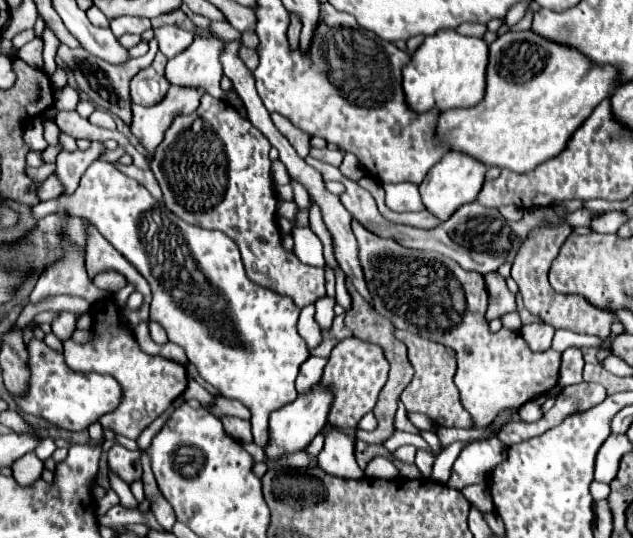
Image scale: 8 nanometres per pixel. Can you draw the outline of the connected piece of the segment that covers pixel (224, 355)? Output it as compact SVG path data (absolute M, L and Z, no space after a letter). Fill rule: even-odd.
M93 161L89 169L83 173L77 191L71 197L59 197L51 201L37 203L33 207L35 217L45 217L57 211L57 205L65 205L69 213L75 217L87 219L97 225L101 235L119 251L123 257L131 261L131 265L147 279L151 285L153 301L151 301L151 321L157 321L169 335L169 341L181 345L187 353L187 359L197 367L197 373L221 395L239 399L251 409L251 425L253 437L257 445L265 445L267 419L273 409L291 403L297 397L295 377L299 373L299 365L309 359L309 349L305 339L297 333L297 319L301 309L293 303L291 297L283 297L273 290L253 283L245 275L245 267L241 261L241 253L235 241L221 231L209 231L195 225L185 223L171 211L165 211L161 203L157 203L149 191L137 181L123 175L113 163ZM205 303L221 303L219 307L205 307ZM247 329L255 329L259 333L247 333Z

